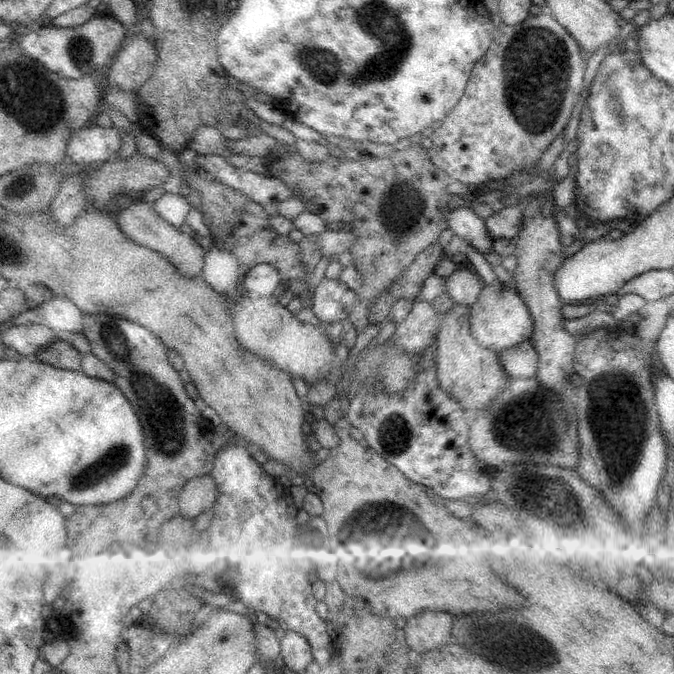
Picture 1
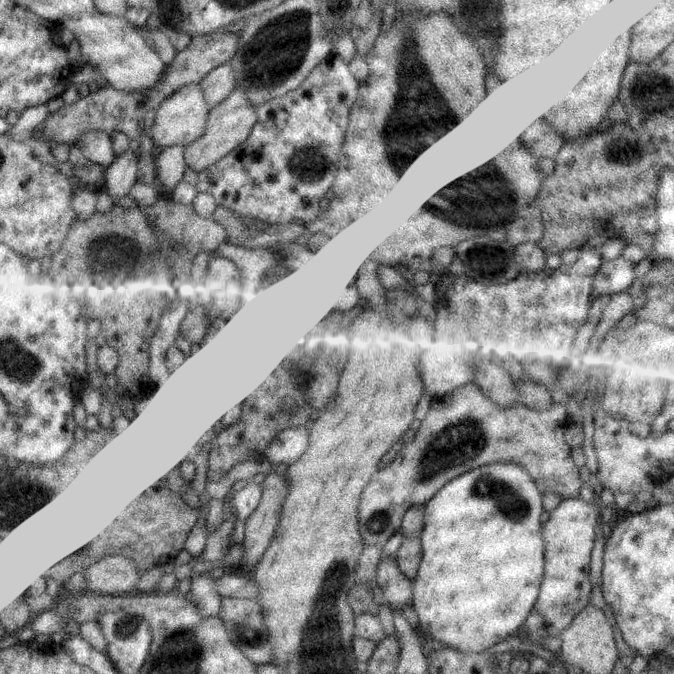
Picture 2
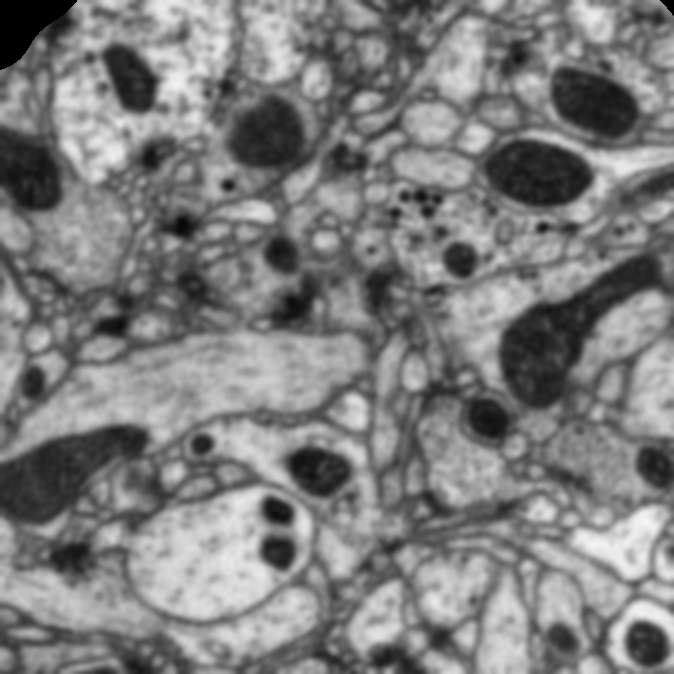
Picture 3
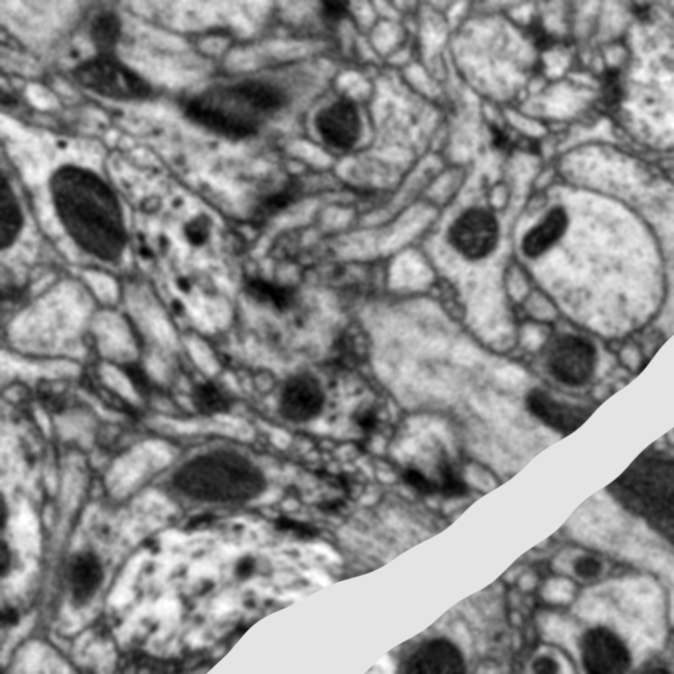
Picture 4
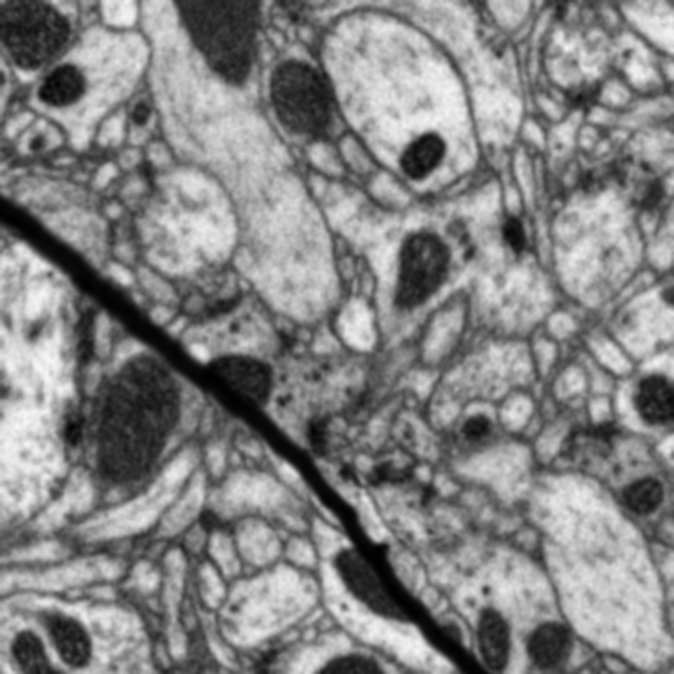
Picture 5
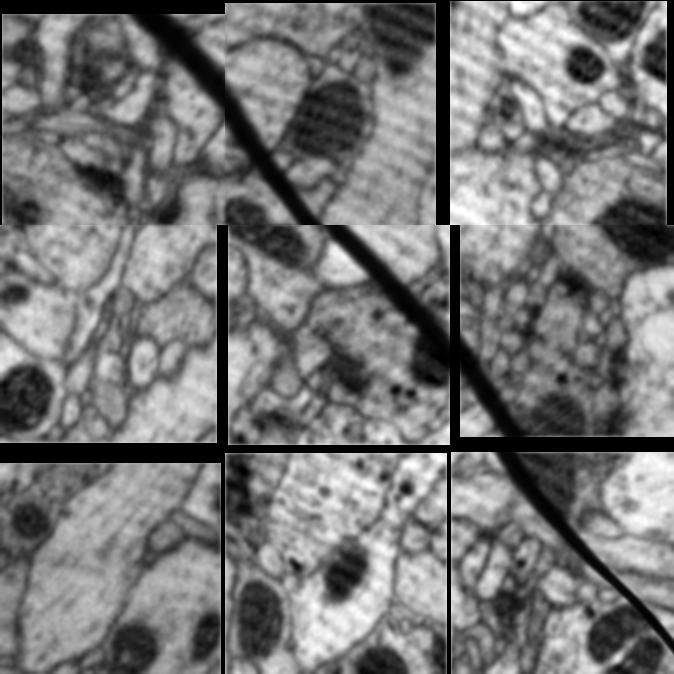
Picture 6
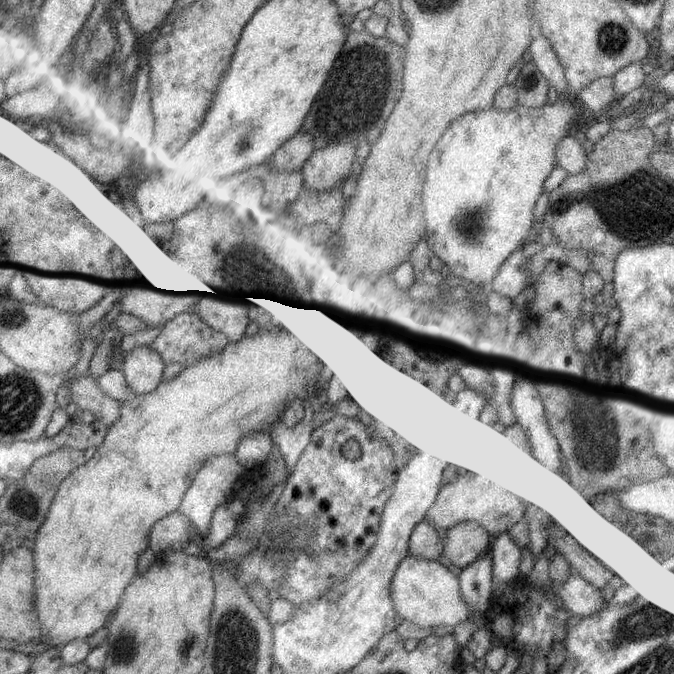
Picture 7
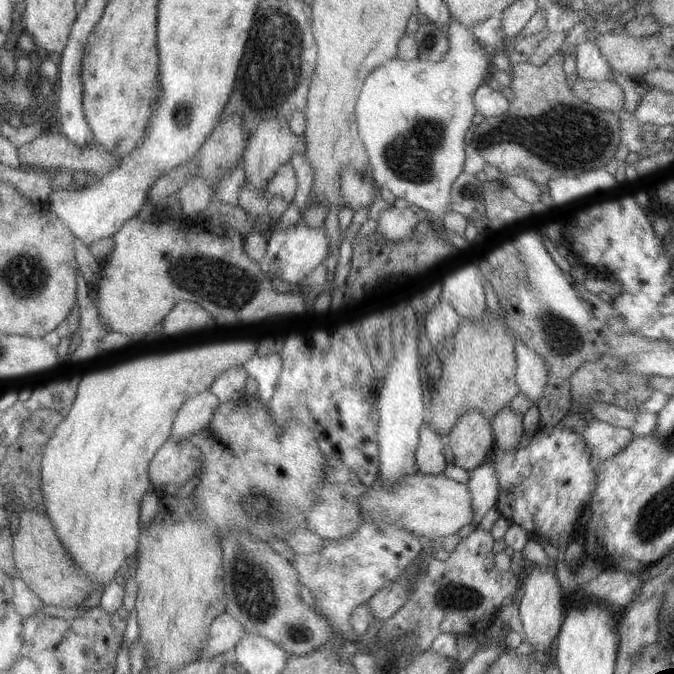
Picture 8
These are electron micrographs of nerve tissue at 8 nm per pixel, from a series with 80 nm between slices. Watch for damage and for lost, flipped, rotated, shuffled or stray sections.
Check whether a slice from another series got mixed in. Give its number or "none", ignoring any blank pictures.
none

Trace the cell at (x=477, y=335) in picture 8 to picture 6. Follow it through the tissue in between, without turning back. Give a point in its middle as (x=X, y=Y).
(x=485, y=499)

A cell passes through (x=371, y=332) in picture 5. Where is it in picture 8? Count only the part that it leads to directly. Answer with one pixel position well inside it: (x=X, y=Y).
(x=295, y=254)

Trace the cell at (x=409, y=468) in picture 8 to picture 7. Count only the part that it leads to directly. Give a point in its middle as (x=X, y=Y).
(x=322, y=641)

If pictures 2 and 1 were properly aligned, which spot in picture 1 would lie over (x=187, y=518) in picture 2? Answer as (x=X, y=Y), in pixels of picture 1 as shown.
(x=172, y=144)

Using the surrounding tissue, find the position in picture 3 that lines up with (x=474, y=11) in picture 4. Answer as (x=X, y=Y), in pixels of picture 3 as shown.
(x=506, y=595)

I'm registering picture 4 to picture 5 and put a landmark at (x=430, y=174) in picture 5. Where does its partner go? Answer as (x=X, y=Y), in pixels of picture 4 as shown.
(x=535, y=226)

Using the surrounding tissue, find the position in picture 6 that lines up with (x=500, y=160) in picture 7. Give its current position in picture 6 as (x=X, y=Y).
(x=494, y=189)

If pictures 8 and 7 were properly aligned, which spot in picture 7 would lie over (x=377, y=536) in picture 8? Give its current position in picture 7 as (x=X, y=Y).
(x=356, y=611)

